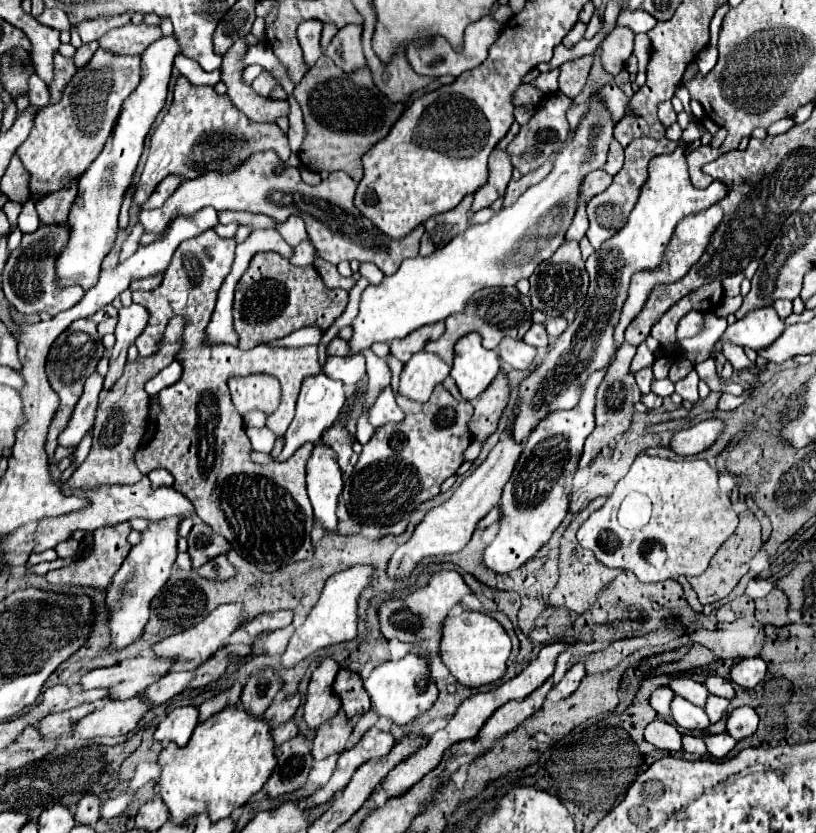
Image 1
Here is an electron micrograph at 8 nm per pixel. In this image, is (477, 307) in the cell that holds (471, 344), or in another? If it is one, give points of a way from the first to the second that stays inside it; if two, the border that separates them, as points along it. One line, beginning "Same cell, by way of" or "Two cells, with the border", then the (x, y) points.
Two cells, with the border (452, 366), (456, 343), (470, 333), (476, 332), (480, 334), (485, 348), (496, 351)

